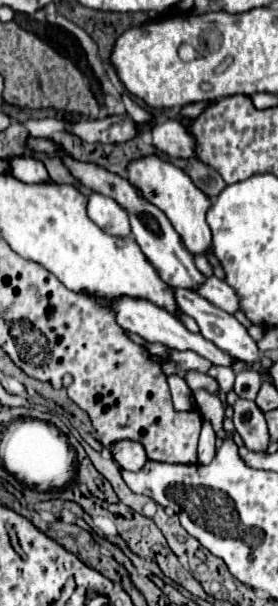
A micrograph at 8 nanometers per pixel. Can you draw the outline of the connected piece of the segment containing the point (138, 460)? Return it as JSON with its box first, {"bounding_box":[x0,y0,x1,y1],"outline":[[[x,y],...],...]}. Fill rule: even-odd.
{"bounding_box":[113,439,147,471],"outline":[[[129,439],[117,441],[117,443],[113,443],[113,451],[115,451],[115,461],[123,469],[129,469],[129,471],[141,469],[145,465],[145,461],[147,461],[145,449],[137,441],[129,441]]]}

